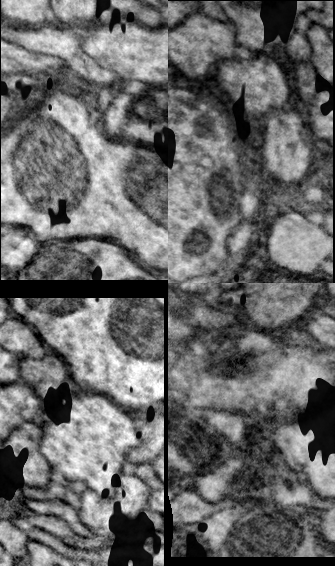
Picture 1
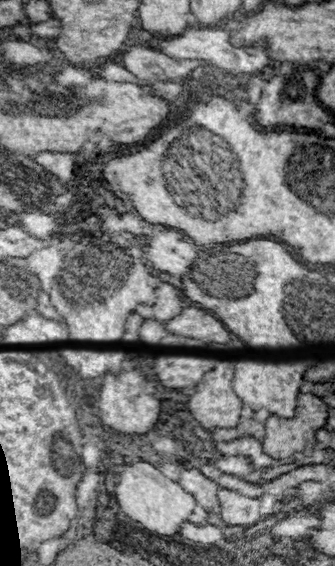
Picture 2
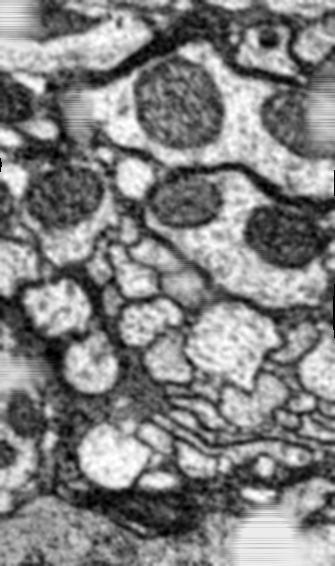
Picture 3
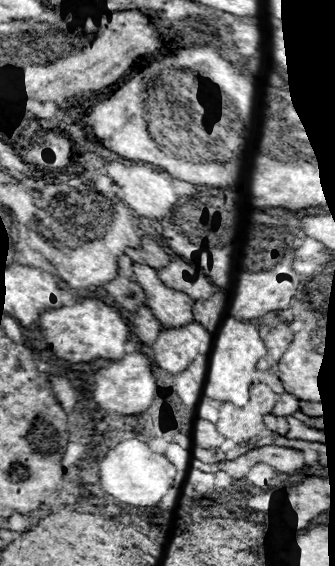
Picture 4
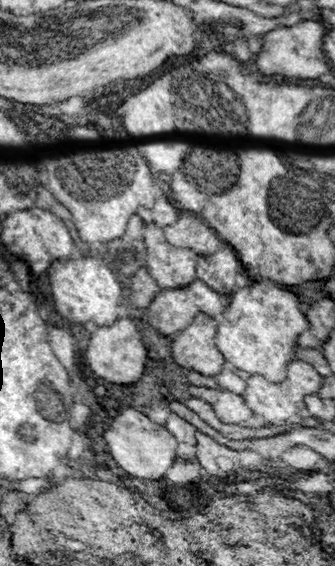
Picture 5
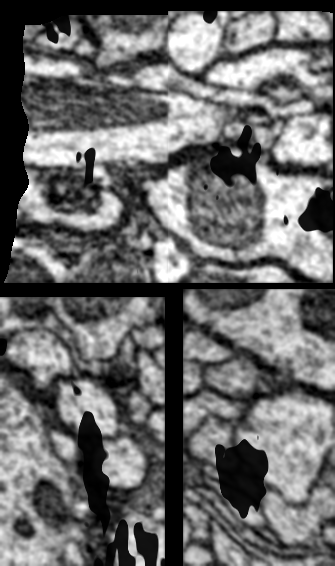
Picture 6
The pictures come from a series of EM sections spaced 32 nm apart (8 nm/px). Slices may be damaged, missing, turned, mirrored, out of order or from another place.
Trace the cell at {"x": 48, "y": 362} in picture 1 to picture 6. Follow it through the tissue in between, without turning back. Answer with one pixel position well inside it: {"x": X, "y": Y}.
{"x": 233, "y": 379}

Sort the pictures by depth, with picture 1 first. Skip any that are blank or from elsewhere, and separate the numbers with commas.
1, 2, 3, 4, 5, 6

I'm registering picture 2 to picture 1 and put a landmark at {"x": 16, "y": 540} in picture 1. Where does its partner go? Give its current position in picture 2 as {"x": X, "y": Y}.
{"x": 206, "y": 489}

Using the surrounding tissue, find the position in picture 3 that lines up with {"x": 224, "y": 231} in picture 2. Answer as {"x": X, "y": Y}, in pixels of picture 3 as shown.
{"x": 191, "y": 156}

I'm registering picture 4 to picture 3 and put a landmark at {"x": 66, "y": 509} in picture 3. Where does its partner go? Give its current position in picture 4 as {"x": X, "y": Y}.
{"x": 84, "y": 523}

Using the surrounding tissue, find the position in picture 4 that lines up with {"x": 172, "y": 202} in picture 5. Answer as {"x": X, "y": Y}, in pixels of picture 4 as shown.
{"x": 162, "y": 248}

